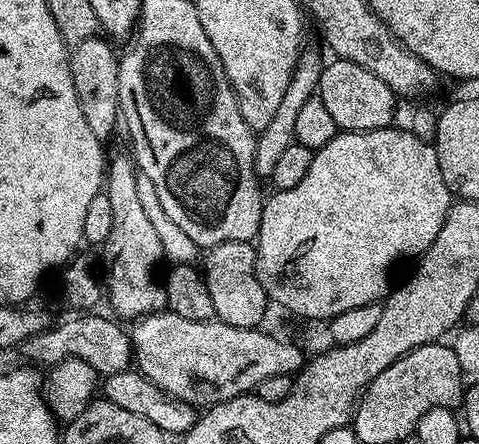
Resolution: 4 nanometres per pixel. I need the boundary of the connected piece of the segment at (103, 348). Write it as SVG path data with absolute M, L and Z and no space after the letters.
M95 314L72 315L75 316L72 320L63 320L56 328L48 327L23 341L21 351L27 359L24 361L35 366L50 366L65 358L81 358L89 362L89 366L93 366L93 370L103 378L128 371L133 364L131 337L128 329L122 323L112 319L110 315L107 315L108 317L91 315Z

